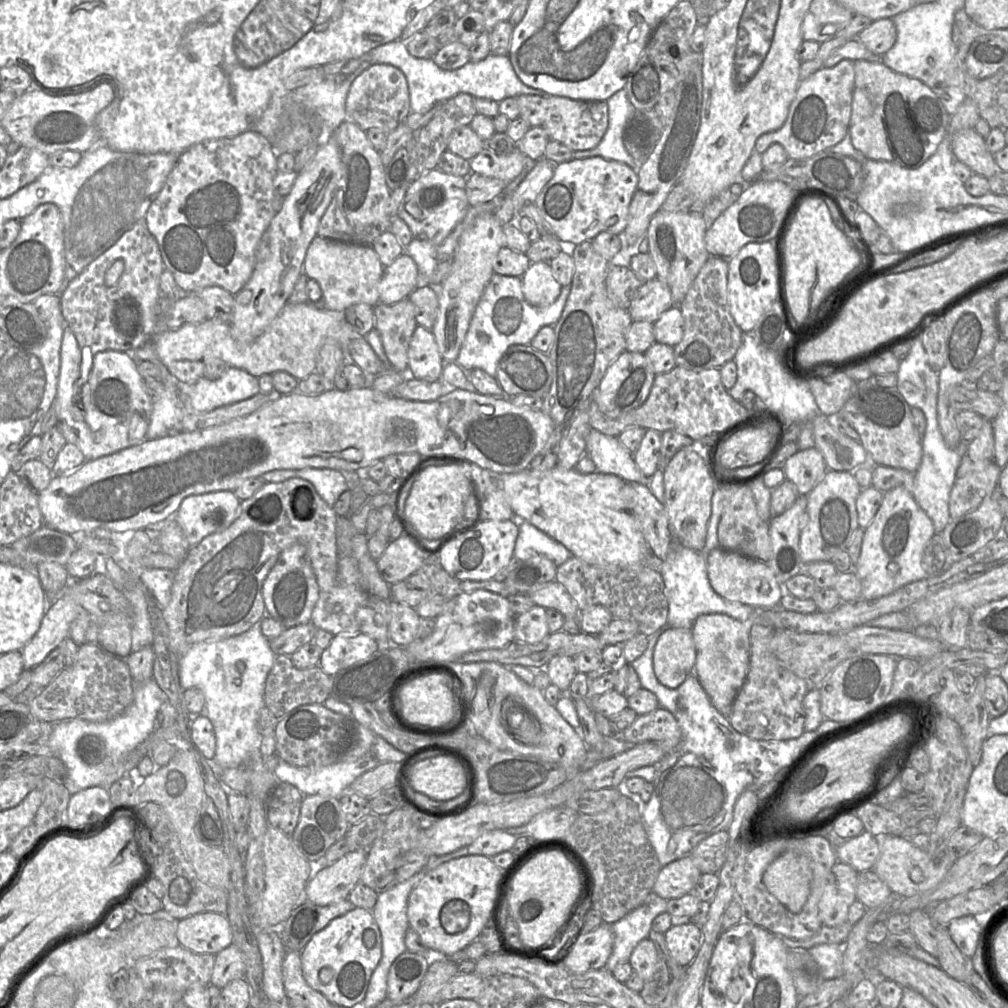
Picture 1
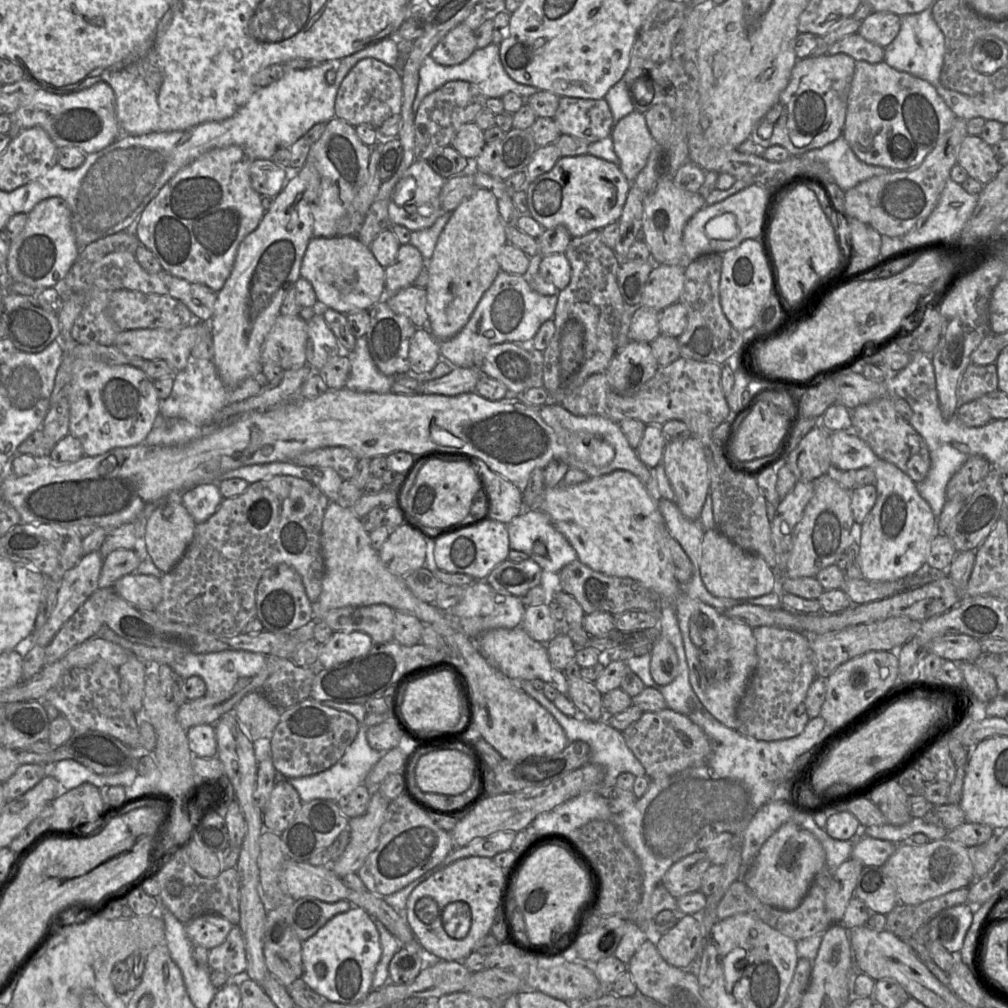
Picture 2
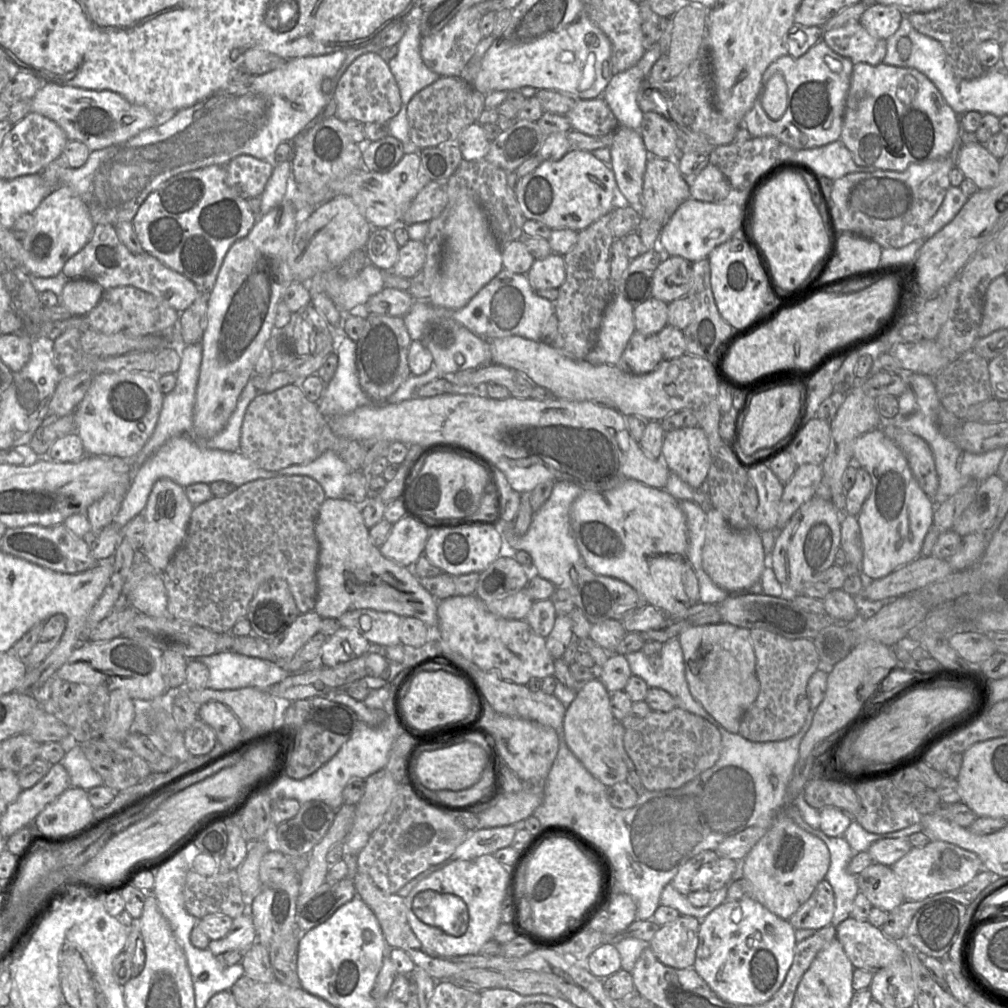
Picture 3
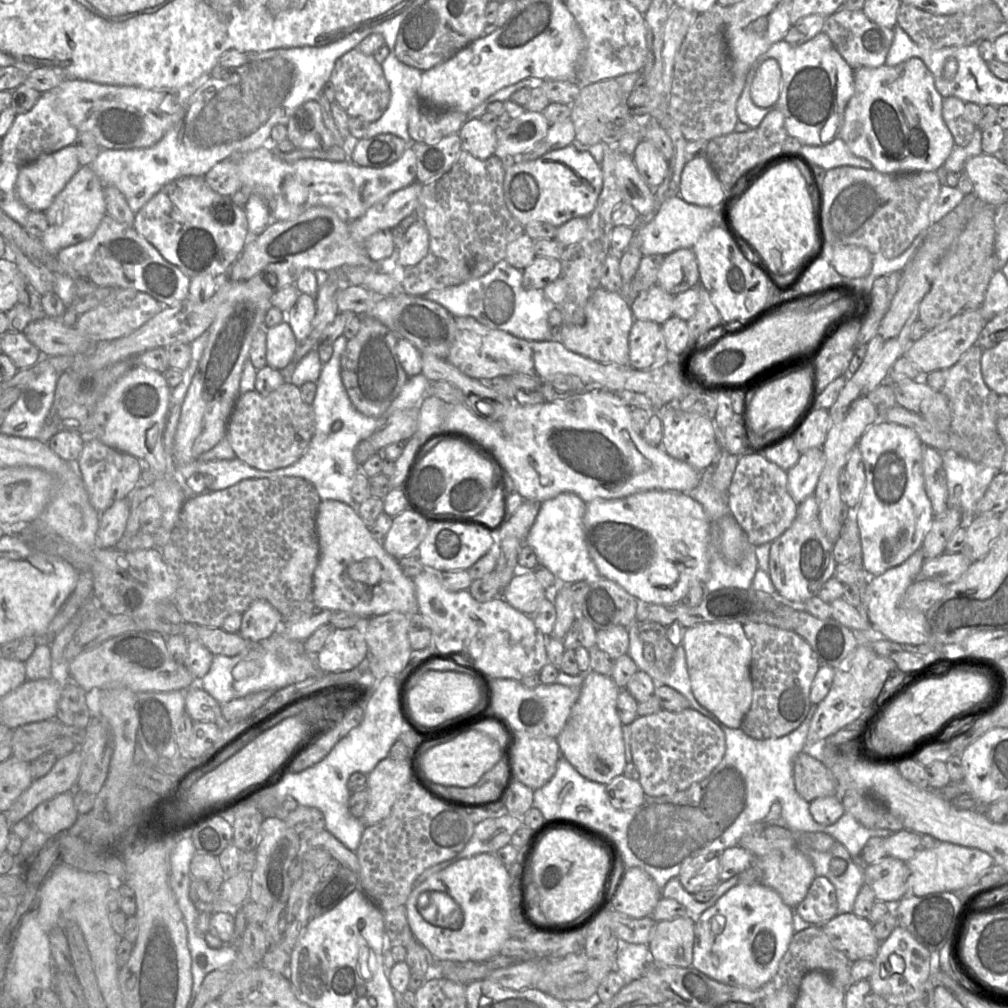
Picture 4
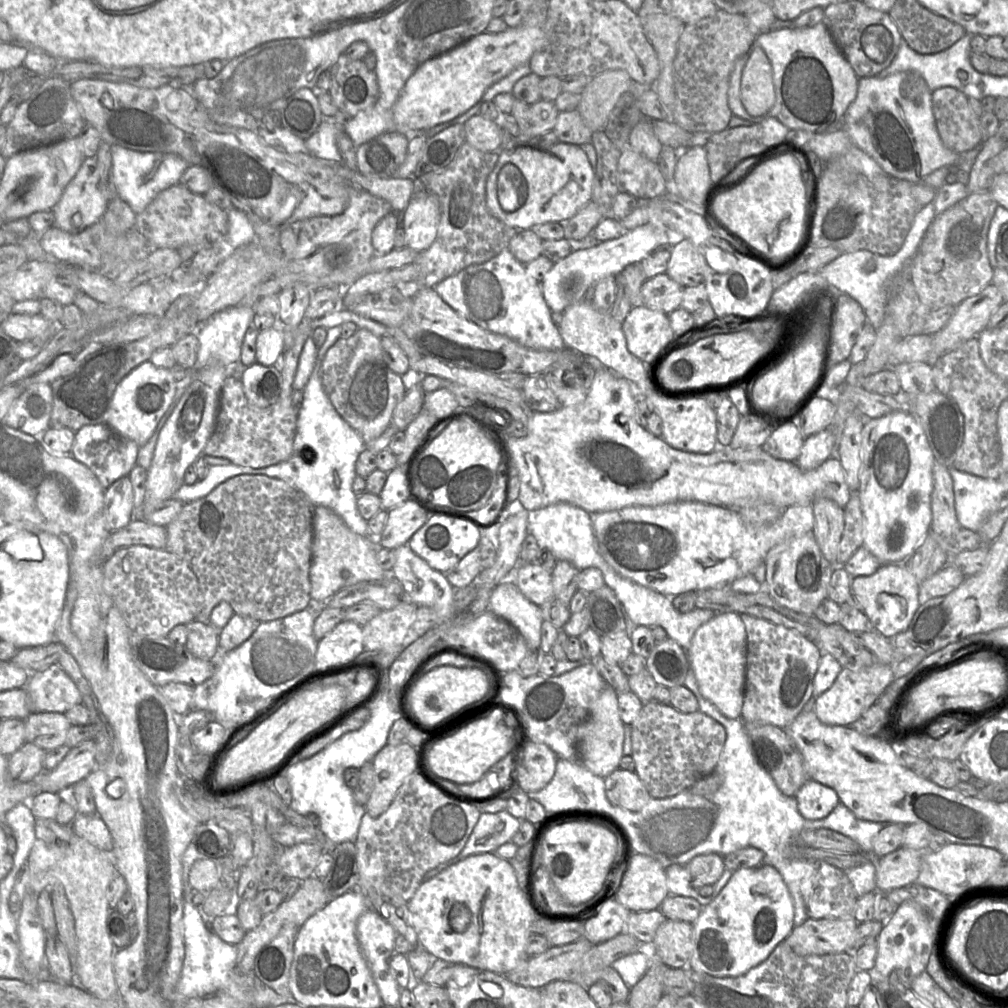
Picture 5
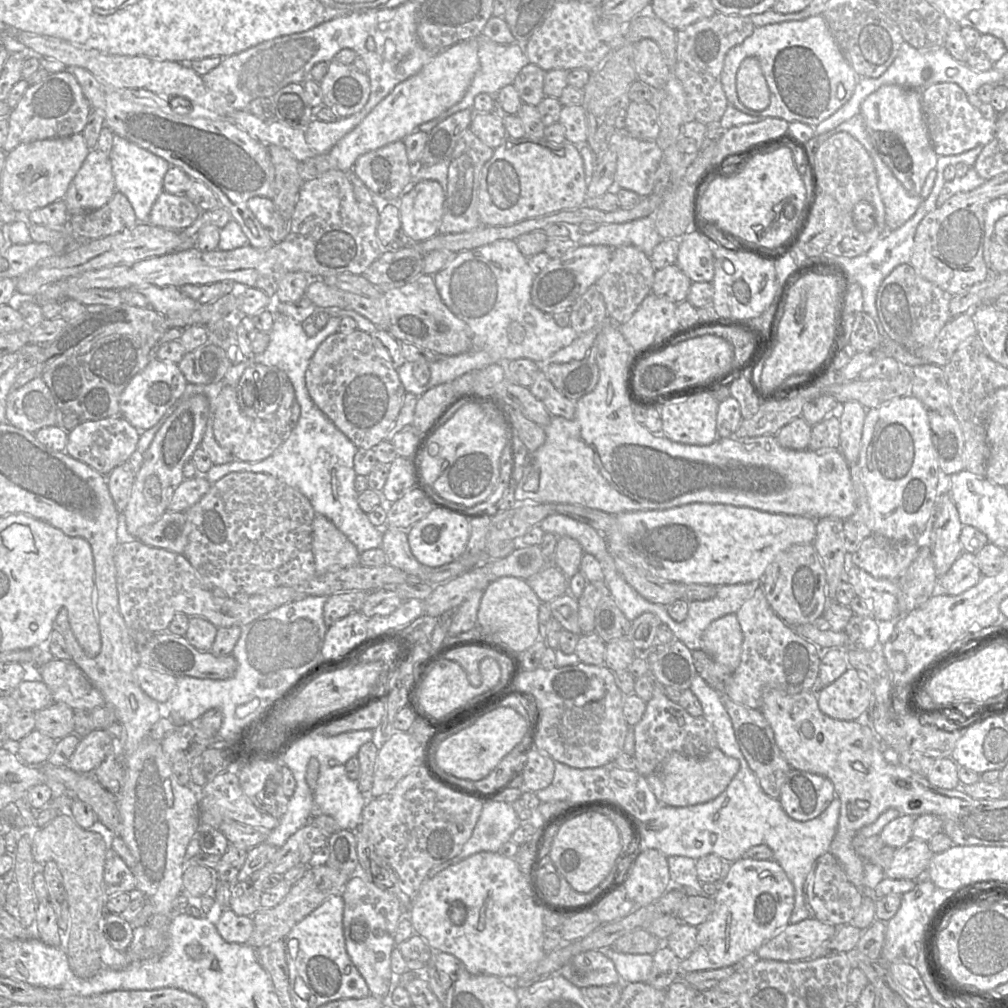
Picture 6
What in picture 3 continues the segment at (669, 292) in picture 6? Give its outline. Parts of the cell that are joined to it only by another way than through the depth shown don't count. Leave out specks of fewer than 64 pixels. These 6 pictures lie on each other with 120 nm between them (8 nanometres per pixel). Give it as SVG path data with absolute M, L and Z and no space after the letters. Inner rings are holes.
M650 297L633 310L635 330L644 335L657 335L668 325L668 304Z

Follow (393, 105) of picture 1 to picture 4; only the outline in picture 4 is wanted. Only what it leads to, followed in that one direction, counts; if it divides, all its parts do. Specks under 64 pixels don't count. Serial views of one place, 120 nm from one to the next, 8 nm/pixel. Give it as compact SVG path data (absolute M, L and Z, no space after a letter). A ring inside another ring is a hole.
M358 48L350 50L337 59L330 81L334 86L335 102L349 117L374 122L388 107L391 92L381 64L375 61L373 55L365 55Z

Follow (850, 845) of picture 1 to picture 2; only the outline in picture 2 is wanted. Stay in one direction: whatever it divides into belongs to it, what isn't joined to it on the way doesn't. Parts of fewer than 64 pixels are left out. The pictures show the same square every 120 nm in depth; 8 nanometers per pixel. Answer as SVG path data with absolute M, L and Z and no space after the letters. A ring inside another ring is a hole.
M862 836L853 842L851 858L860 861L864 866L881 867L896 849L897 844L892 842Z

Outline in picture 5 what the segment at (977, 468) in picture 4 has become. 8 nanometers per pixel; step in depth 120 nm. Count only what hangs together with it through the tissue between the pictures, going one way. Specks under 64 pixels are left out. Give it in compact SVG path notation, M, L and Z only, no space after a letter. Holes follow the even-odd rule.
M948 468L953 481L956 517L961 527L978 532L1003 499L1000 480Z

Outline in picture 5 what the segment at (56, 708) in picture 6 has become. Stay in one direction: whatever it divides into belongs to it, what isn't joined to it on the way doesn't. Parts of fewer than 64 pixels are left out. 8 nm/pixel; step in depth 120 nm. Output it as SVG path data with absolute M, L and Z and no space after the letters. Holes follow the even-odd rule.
M31 713L25 722L25 742L48 752L65 744L71 724L64 713Z

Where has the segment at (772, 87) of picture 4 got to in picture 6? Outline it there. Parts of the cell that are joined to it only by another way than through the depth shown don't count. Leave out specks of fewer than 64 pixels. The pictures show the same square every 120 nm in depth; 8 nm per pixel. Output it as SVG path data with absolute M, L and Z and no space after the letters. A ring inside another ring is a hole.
M746 57L736 73L736 91L740 102L755 111L765 110L770 103L770 91L759 60Z

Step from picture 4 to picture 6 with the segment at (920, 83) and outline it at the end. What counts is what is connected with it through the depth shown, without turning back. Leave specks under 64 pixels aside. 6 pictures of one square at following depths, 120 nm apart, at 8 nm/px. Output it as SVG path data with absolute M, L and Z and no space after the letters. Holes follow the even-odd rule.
M883 85L864 99L860 114L882 160L909 194L919 196L938 158L922 111L921 92L899 85Z

